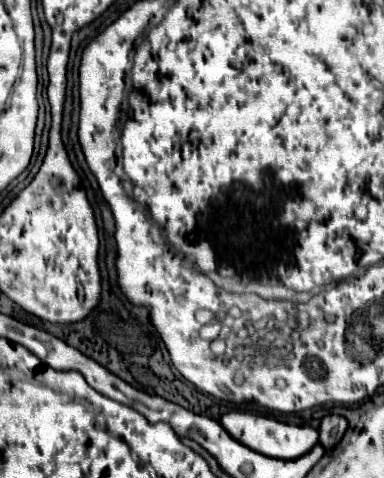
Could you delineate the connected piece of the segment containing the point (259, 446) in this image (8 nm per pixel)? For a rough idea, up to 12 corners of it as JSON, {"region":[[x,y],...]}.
{"region":[[228,412],[226,432],[254,452],[294,460],[318,432],[260,414]]}

